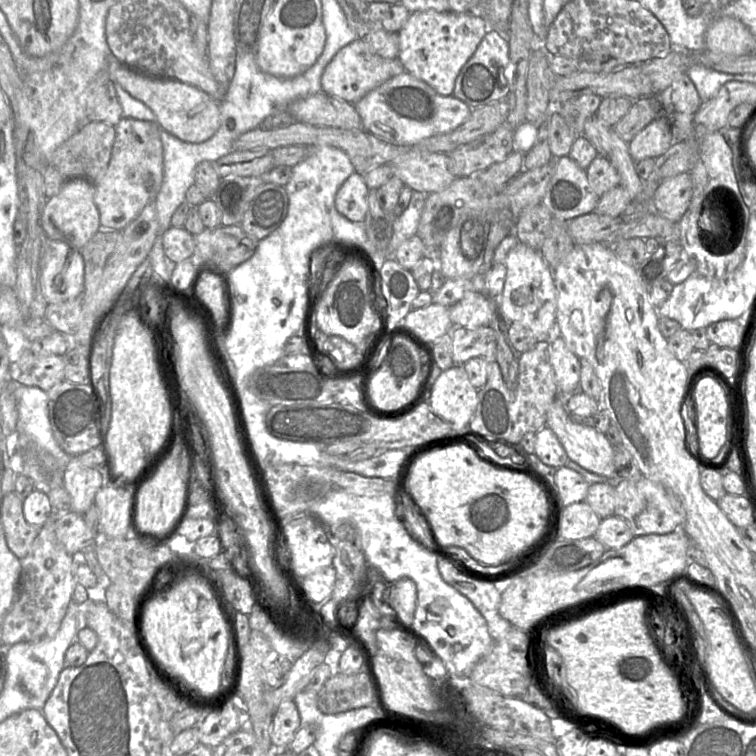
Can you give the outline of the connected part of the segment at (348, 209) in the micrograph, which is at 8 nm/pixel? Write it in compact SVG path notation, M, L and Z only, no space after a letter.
M354 171L335 195L337 211L352 222L363 222L367 213L368 191L364 175Z

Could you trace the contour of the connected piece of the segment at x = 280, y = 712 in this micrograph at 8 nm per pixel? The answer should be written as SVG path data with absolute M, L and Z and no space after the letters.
M293 701L282 702L274 712L271 728L271 742L275 750L287 748L297 730L301 727L297 706Z

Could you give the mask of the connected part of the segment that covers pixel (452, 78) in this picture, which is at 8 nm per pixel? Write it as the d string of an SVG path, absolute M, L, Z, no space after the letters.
M435 10L409 14L399 34L398 59L405 71L430 85L442 95L453 95L456 78L488 32L486 18L478 12Z

